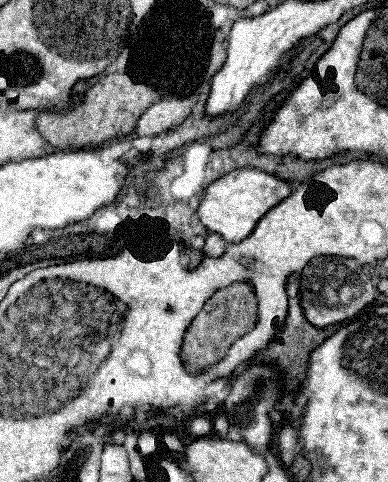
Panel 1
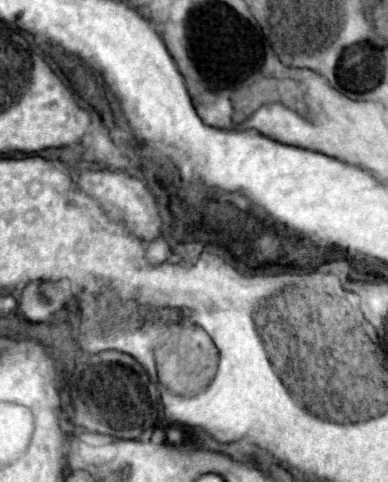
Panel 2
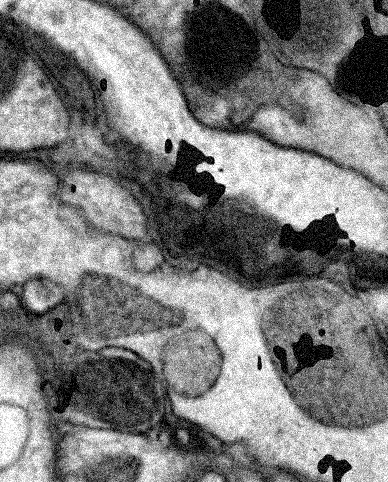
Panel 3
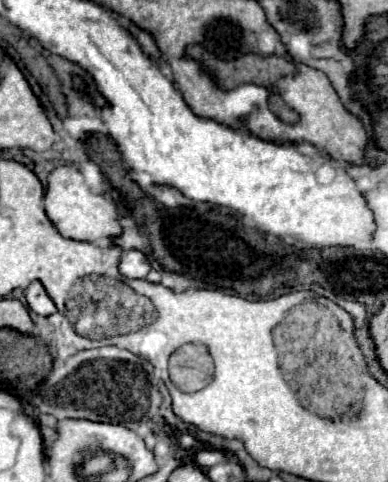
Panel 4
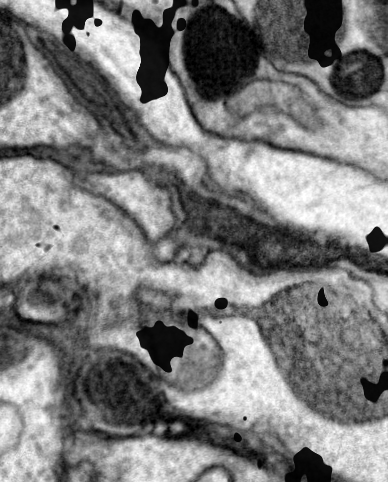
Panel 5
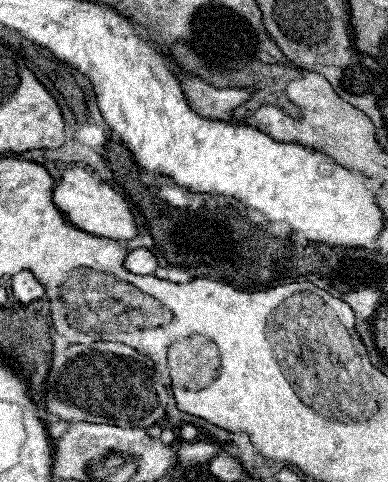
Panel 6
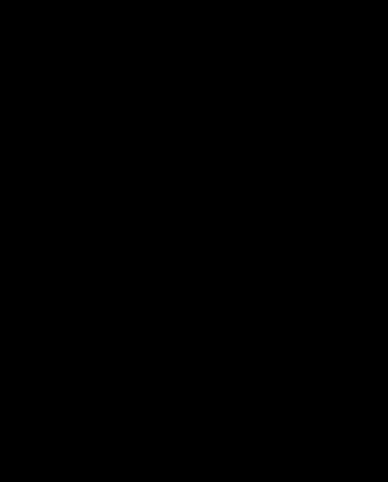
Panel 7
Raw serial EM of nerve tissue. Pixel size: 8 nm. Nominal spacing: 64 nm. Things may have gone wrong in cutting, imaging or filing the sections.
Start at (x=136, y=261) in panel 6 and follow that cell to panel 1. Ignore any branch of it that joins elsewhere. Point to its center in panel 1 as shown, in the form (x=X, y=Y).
(x=215, y=247)

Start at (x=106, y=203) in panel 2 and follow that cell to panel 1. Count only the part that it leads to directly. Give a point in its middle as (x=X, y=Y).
(x=233, y=204)

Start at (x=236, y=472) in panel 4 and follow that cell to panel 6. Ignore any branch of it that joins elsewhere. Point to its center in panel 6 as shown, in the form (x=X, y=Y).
(x=227, y=469)

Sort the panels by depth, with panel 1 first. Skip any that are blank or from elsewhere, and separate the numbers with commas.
1, 5, 2, 3, 6, 4

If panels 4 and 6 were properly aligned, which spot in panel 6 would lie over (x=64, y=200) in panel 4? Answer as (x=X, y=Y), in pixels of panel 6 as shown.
(x=66, y=197)

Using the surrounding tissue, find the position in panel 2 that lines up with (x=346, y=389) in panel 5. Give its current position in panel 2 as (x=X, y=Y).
(x=341, y=390)

